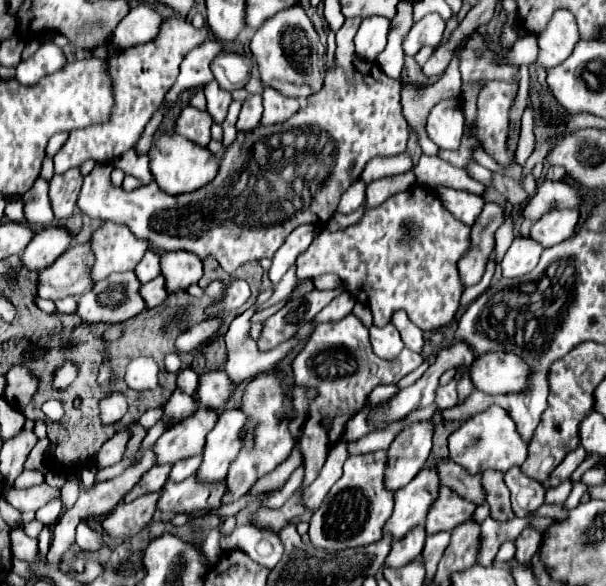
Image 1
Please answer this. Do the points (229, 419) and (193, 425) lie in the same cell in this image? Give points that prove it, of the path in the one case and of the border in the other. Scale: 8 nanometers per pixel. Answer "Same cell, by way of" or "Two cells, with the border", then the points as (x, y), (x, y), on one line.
Two cells, with the border (202, 455), (206, 445), (206, 436), (217, 424), (220, 410)

